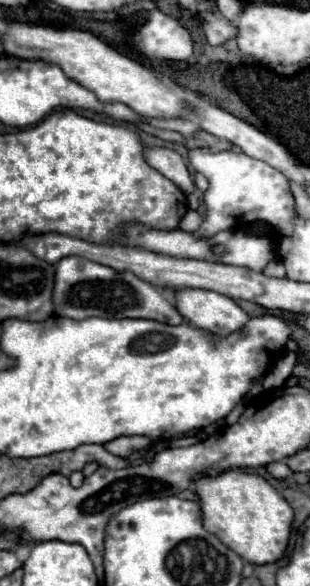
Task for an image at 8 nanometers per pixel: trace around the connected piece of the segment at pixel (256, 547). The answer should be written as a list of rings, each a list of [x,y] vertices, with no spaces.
[[[230,469],[216,477],[200,475],[196,477],[194,485],[200,497],[204,527],[212,531],[224,545],[254,565],[276,563],[282,559],[290,541],[294,511],[268,481],[240,469]]]

